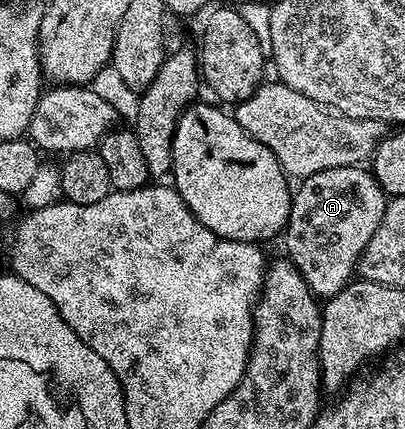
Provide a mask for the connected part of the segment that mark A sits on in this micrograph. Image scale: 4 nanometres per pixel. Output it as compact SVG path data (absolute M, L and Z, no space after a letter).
M338 166L330 170L318 170L318 174L310 174L303 177L299 181L300 189L297 187L292 194L292 205L290 206L290 218L288 219L288 226L282 233L282 241L288 247L286 252L287 259L292 261L292 265L296 267L302 274L302 278L306 282L306 286L312 291L313 296L317 298L327 298L338 294L338 290L342 290L353 279L354 273L352 271L356 268L356 263L361 263L364 251L368 248L370 238L374 238L374 234L378 230L378 226L382 222L386 211L386 193L380 188L380 184L376 181L376 177L372 175L371 171L364 166Z

